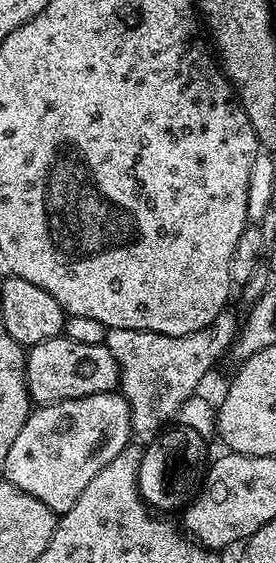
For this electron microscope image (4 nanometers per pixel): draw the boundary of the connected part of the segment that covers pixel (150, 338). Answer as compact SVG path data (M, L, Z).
M226 309L203 329L195 333L187 333L183 337L167 337L163 333L151 333L143 329L108 328L103 346L115 357L121 370L120 394L124 395L131 409L131 425L134 436L147 435L153 437L161 431L176 416L180 406L198 390L197 386L205 379L205 374L212 369L220 357L221 351L228 352L233 346L233 340L239 334L239 319Z

